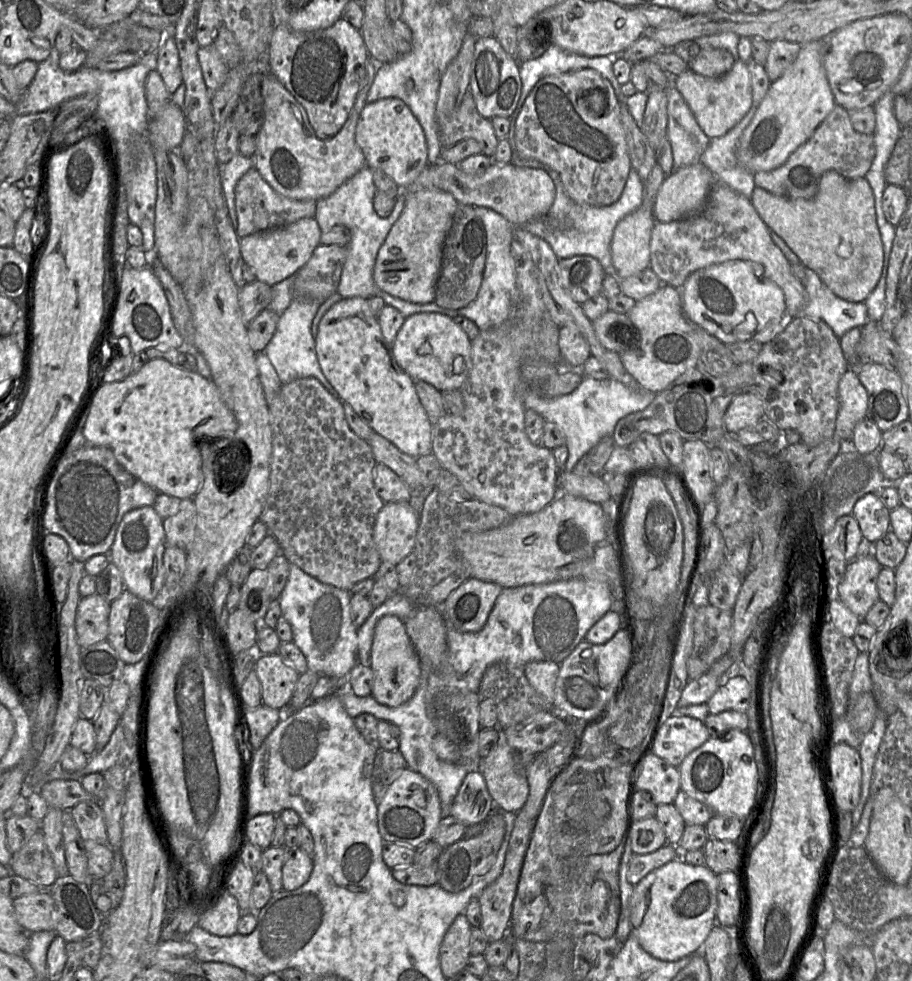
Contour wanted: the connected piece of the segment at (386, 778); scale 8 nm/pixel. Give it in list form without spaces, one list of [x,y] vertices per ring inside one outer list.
[[[378,750],[372,771],[372,789],[377,804],[406,767],[406,760],[399,750]]]

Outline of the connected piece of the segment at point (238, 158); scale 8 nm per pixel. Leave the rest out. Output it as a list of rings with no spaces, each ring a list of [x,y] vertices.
[[[237,153],[229,162],[222,165],[222,187],[229,217],[236,229],[238,221],[235,208],[235,189],[238,181],[254,167],[254,157]]]

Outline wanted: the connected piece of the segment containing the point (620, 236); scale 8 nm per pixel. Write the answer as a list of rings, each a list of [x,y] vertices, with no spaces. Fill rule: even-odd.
[[[657,163],[647,181],[644,182],[644,199],[642,205],[634,212],[623,217],[616,225],[610,243],[613,272],[619,279],[639,274],[650,267],[650,244],[652,229],[657,222],[653,209],[655,198],[667,175]]]

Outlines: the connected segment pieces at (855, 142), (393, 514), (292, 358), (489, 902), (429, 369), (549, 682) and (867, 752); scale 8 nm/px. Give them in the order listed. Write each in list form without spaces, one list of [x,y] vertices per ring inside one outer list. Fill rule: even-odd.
[[[836,103],[833,110],[812,136],[795,150],[781,166],[753,174],[757,187],[784,198],[813,198],[824,172],[834,170],[847,179],[864,177],[875,157],[873,134],[859,133],[853,128],[849,111]]]
[[[410,502],[385,503],[378,512],[373,539],[382,561],[397,566],[415,549],[419,515]]]
[[[293,298],[288,308],[280,315],[274,335],[263,352],[271,361],[283,384],[298,378],[314,377],[330,394],[338,398],[337,392],[321,370],[315,350],[312,322],[321,303],[322,301],[309,298]]]
[[[522,810],[515,814],[514,825],[508,843],[502,872],[478,897],[482,913],[482,924],[480,928],[484,932],[489,943],[502,940],[506,937],[510,929],[513,902],[524,857],[528,849],[535,823],[536,819],[529,819],[528,815]]]
[[[436,312],[415,313],[407,318],[392,343],[399,367],[414,381],[424,381],[440,392],[459,390],[471,368],[471,340],[451,317]]]
[[[532,661],[524,666],[524,674],[530,685],[553,704],[553,710],[559,669],[560,664],[551,661]]]
[[[879,714],[872,729],[862,737],[859,753],[862,761],[861,795],[857,807],[852,811],[853,828],[858,825],[870,795],[873,768],[885,734],[887,718]]]

